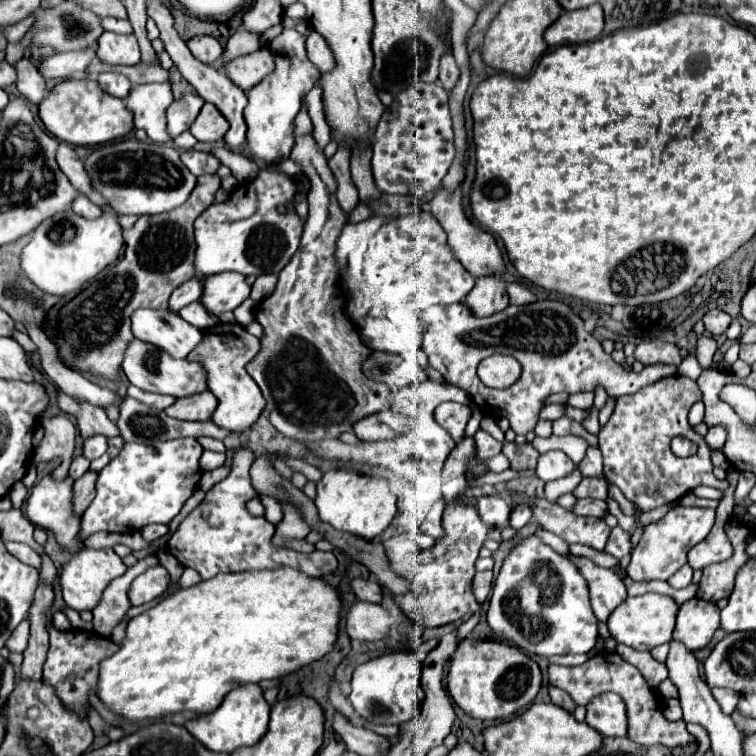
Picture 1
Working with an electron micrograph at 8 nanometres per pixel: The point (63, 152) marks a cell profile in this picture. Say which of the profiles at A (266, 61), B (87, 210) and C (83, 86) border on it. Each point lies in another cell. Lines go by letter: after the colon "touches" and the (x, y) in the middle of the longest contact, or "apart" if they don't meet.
A: apart
B: touches (92, 200)
C: touches (68, 143)

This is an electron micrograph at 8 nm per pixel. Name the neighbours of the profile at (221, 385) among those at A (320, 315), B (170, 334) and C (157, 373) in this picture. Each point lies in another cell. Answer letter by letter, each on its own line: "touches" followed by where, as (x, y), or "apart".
A: touches (253, 378)
B: touches (197, 345)
C: touches (204, 367)

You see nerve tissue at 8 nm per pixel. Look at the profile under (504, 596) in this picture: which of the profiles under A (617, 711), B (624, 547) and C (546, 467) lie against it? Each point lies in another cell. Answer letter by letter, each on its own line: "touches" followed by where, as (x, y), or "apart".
A: apart
B: apart
C: apart

